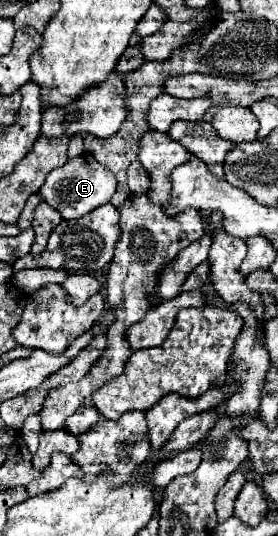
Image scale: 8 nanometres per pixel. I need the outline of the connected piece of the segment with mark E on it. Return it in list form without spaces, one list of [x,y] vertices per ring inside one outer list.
[[[82,153],[76,159],[70,159],[60,169],[54,169],[46,177],[46,183],[40,187],[38,197],[44,203],[52,205],[64,219],[78,219],[94,211],[96,207],[108,203],[114,191],[116,191],[116,177],[112,177],[112,173],[108,173],[108,169],[102,167],[92,155]]]

